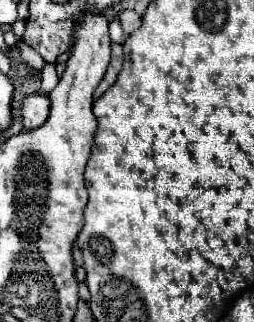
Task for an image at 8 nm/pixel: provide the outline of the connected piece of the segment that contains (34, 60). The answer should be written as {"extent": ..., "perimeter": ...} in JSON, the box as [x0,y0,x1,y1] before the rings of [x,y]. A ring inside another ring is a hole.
{"extent":[16,42,46,70],"perimeter":[[[18,42],[16,50],[18,50],[18,58],[20,58],[22,64],[26,64],[26,66],[30,66],[30,68],[34,68],[34,70],[42,70],[42,68],[44,68],[46,62],[44,62],[42,56],[40,56],[36,50],[32,50],[28,44]]]}

